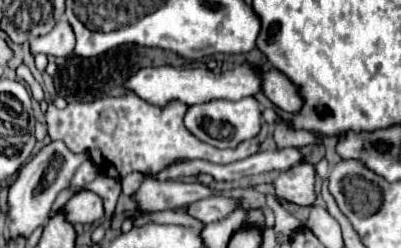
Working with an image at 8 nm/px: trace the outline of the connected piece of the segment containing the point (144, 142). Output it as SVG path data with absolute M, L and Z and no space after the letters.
M125 93L119 97L97 99L93 103L71 103L65 109L57 109L49 103L45 117L51 139L65 141L73 153L89 149L91 159L97 167L101 159L99 171L115 179L121 179L131 171L159 173L165 167L173 165L177 159L205 159L219 165L233 163L255 155L259 151L259 145L269 135L269 125L263 121L261 131L251 141L243 141L235 149L217 149L199 141L191 131L185 129L185 109L187 107L179 105L179 101L171 101L167 109L159 109L157 105L147 105L147 101L139 101L135 93Z

